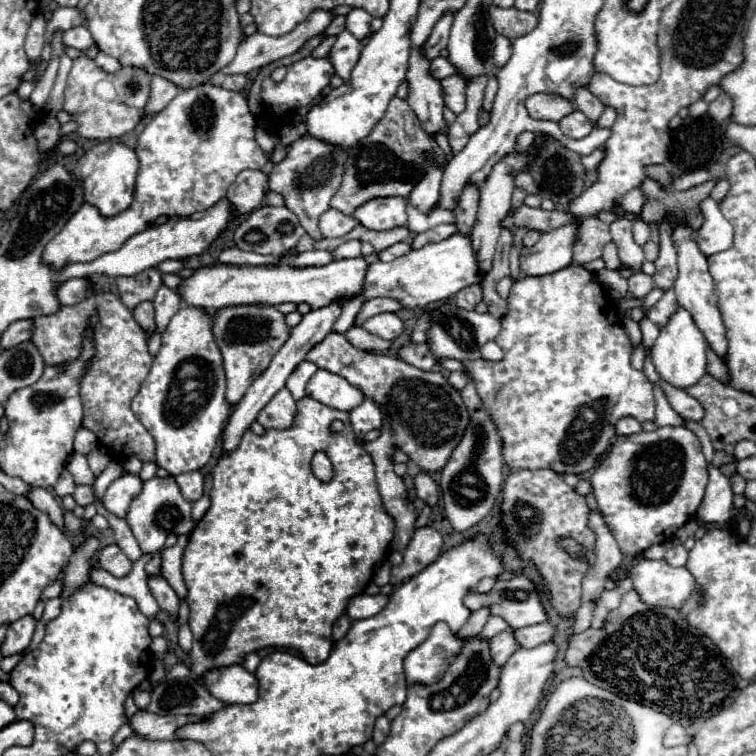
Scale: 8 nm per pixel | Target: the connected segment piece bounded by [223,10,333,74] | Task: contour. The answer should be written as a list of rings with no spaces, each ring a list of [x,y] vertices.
[[[315,10],[315,12],[311,12],[311,16],[307,16],[301,24],[297,24],[297,26],[295,26],[289,34],[285,34],[285,36],[273,38],[273,36],[255,32],[255,34],[251,34],[251,36],[247,36],[247,40],[239,46],[235,60],[233,60],[229,66],[225,66],[223,72],[225,72],[225,74],[249,74],[249,72],[253,72],[253,70],[259,70],[259,68],[263,68],[263,66],[279,60],[279,58],[285,58],[285,56],[289,56],[289,54],[295,54],[307,40],[311,40],[313,36],[321,34],[321,32],[329,26],[331,20],[333,20],[331,12],[327,12],[327,10]]]

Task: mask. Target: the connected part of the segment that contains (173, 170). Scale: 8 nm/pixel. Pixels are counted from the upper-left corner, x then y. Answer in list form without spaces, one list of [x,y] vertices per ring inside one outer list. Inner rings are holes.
[[[201,84],[189,90],[181,90],[163,112],[155,114],[147,122],[145,130],[139,134],[135,148],[139,158],[139,174],[131,206],[119,216],[101,218],[95,206],[83,204],[67,220],[61,232],[55,234],[53,240],[47,244],[47,248],[43,250],[43,264],[59,272],[59,268],[65,268],[67,264],[91,262],[95,260],[95,256],[101,256],[103,252],[113,252],[115,248],[121,248],[131,236],[143,232],[145,224],[153,222],[157,216],[189,216],[193,212],[211,208],[219,198],[227,194],[227,188],[235,182],[241,170],[263,168],[265,154],[255,142],[255,130],[257,130],[255,116],[249,112],[247,98],[241,92],[225,90],[213,84]]]

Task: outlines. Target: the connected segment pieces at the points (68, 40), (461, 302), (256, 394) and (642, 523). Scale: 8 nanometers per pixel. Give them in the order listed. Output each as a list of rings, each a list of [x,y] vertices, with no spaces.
[[[77,26],[77,28],[71,28],[63,34],[63,44],[67,48],[89,48],[95,42],[93,42],[91,32],[85,26]]]
[[[481,282],[479,284],[473,284],[473,286],[467,286],[463,290],[459,290],[455,294],[455,304],[459,308],[465,308],[465,310],[475,310],[475,306],[483,300],[483,286]]]
[[[339,298],[339,300],[335,300],[335,302],[331,302],[331,304],[323,306],[323,308],[311,310],[309,314],[303,316],[303,320],[301,320],[297,326],[291,328],[289,340],[287,340],[287,342],[281,346],[281,350],[275,354],[275,358],[271,360],[269,368],[249,386],[247,394],[245,394],[243,400],[235,406],[233,414],[229,416],[227,426],[225,426],[225,430],[223,430],[223,448],[221,448],[221,454],[231,454],[233,450],[237,450],[237,446],[239,446],[239,442],[241,442],[241,436],[251,428],[251,424],[255,422],[257,414],[263,410],[263,406],[285,386],[287,376],[297,368],[299,362],[305,360],[305,354],[307,354],[319,340],[323,340],[323,336],[327,336],[327,332],[333,330],[333,324],[335,324],[335,320],[337,320],[339,314],[341,314],[343,302],[345,302],[345,298]]]
[[[663,426],[655,432],[619,436],[609,448],[605,462],[595,468],[591,482],[595,482],[595,498],[597,506],[603,512],[605,524],[611,528],[621,552],[633,556],[653,544],[671,540],[677,526],[683,526],[695,516],[707,484],[707,462],[703,458],[701,444],[691,430],[687,430],[685,426]]]

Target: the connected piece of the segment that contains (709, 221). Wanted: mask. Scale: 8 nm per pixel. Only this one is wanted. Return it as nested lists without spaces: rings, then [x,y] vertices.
[[[705,198],[701,202],[703,224],[697,232],[697,244],[705,256],[723,252],[733,244],[733,226],[729,220],[719,212],[719,206],[713,198]]]

